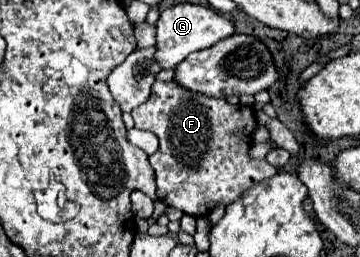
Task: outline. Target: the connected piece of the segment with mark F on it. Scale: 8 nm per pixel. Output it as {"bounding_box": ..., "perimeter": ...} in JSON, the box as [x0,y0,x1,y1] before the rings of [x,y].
{"bounding_box":[131,81,277,217],"perimeter":[[[157,81],[153,85],[149,101],[145,101],[141,107],[131,111],[131,117],[137,129],[153,131],[159,137],[159,151],[149,157],[149,163],[157,175],[159,201],[187,215],[201,217],[201,215],[207,215],[219,203],[229,205],[239,195],[243,195],[249,187],[277,173],[277,169],[269,165],[265,159],[255,159],[249,155],[249,149],[253,143],[251,137],[257,127],[253,107],[247,107],[241,103],[231,105],[225,99],[213,99],[207,95],[195,95],[195,91],[183,91],[183,87],[179,87],[175,81],[167,81],[167,83]]]}

